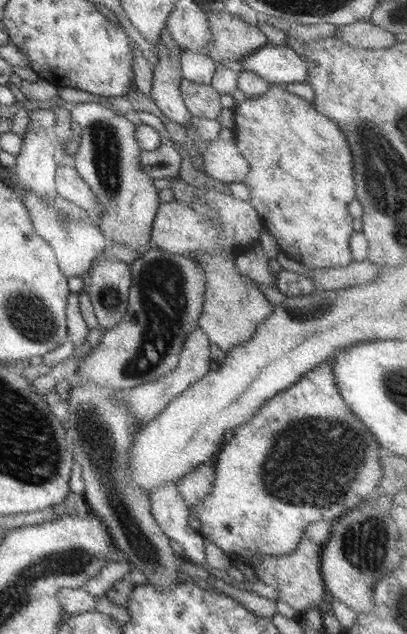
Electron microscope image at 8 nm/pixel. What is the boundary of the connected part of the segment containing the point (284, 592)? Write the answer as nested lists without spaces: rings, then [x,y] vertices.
[[[304,532],[292,554],[260,555],[253,570],[258,580],[279,590],[280,601],[292,607],[297,614],[304,616],[308,610],[318,607],[324,598],[325,582],[321,575],[321,547]]]

